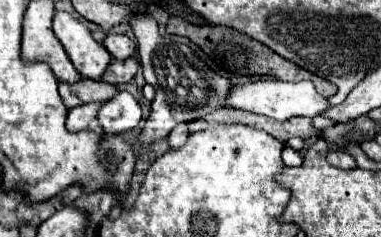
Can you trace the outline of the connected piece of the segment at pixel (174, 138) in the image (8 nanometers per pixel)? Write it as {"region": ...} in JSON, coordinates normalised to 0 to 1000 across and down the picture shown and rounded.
{"region":[[[475,519],[470,536],[459,536],[459,544],[449,553],[449,570],[444,570],[444,612],[449,612],[449,620],[475,620],[475,612],[486,612],[491,570],[496,570],[491,519]]]}

